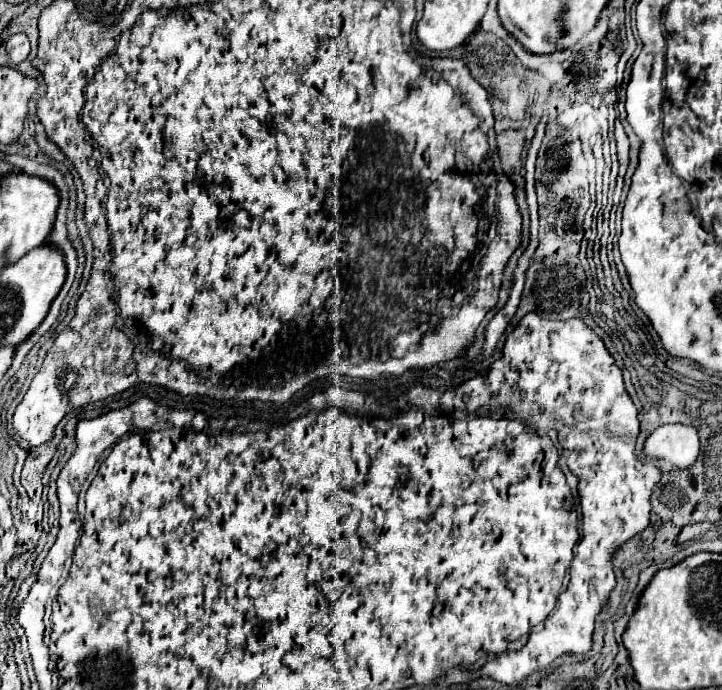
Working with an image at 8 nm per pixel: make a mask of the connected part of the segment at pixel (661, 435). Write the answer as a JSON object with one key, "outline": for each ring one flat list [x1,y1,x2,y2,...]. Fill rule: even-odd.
{"outline":[[665,424,645,442,645,454,655,460,667,460,679,468,689,468,699,456,699,436,695,426]]}

